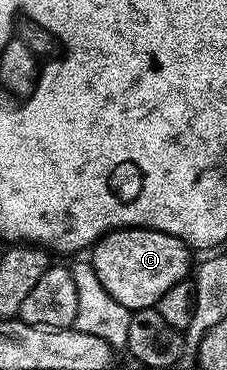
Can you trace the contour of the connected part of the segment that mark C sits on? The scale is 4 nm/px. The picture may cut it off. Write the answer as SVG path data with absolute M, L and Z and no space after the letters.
M142 228L110 230L89 250L91 266L109 296L113 296L117 304L125 304L125 308L132 312L158 307L161 296L192 273L191 257L193 254L187 243L177 236Z

